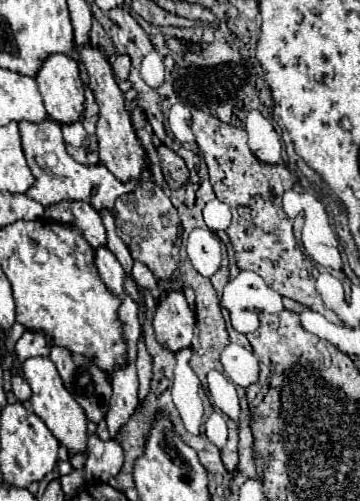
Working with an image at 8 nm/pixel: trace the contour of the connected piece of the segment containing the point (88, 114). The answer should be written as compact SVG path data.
M86 88L86 112L84 112L84 128L90 136L94 136L96 130L96 120L98 120L98 104L94 102L92 90Z

